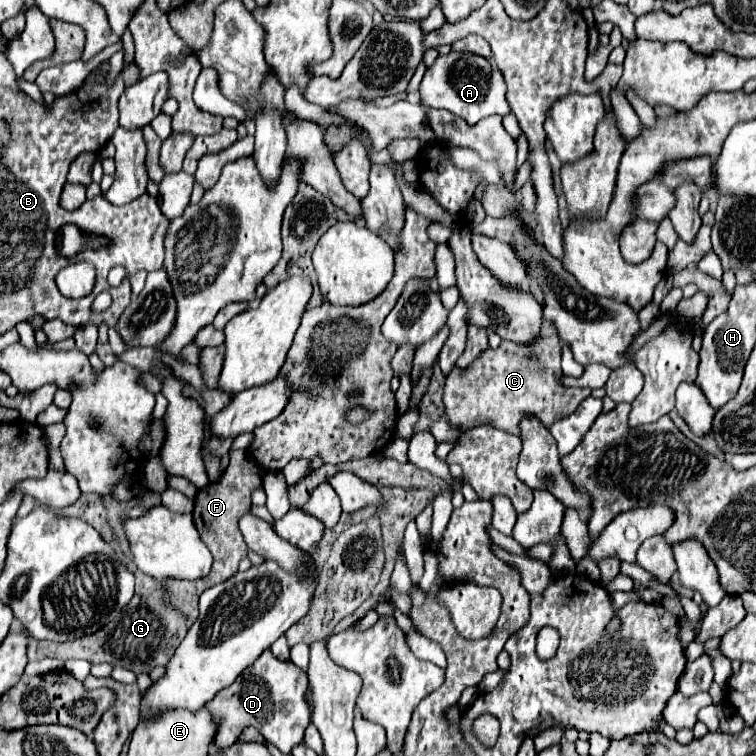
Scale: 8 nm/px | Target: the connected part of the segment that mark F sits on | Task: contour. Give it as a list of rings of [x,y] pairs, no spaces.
[[[232,450],[230,452],[230,466],[226,468],[226,472],[222,474],[222,478],[214,484],[208,484],[206,488],[198,490],[196,496],[196,506],[194,506],[194,520],[198,520],[198,528],[200,528],[200,538],[202,542],[210,548],[212,556],[214,556],[214,564],[212,570],[206,578],[198,580],[198,582],[186,582],[186,580],[174,580],[168,584],[168,594],[172,598],[172,604],[182,606],[182,614],[190,614],[192,620],[198,618],[198,600],[200,594],[208,588],[212,588],[214,584],[220,584],[224,580],[228,580],[234,572],[238,572],[238,562],[246,556],[248,548],[246,542],[238,530],[238,518],[246,512],[250,512],[250,496],[256,488],[262,486],[262,480],[258,476],[258,466],[256,462],[250,458],[250,452],[246,450]]]

